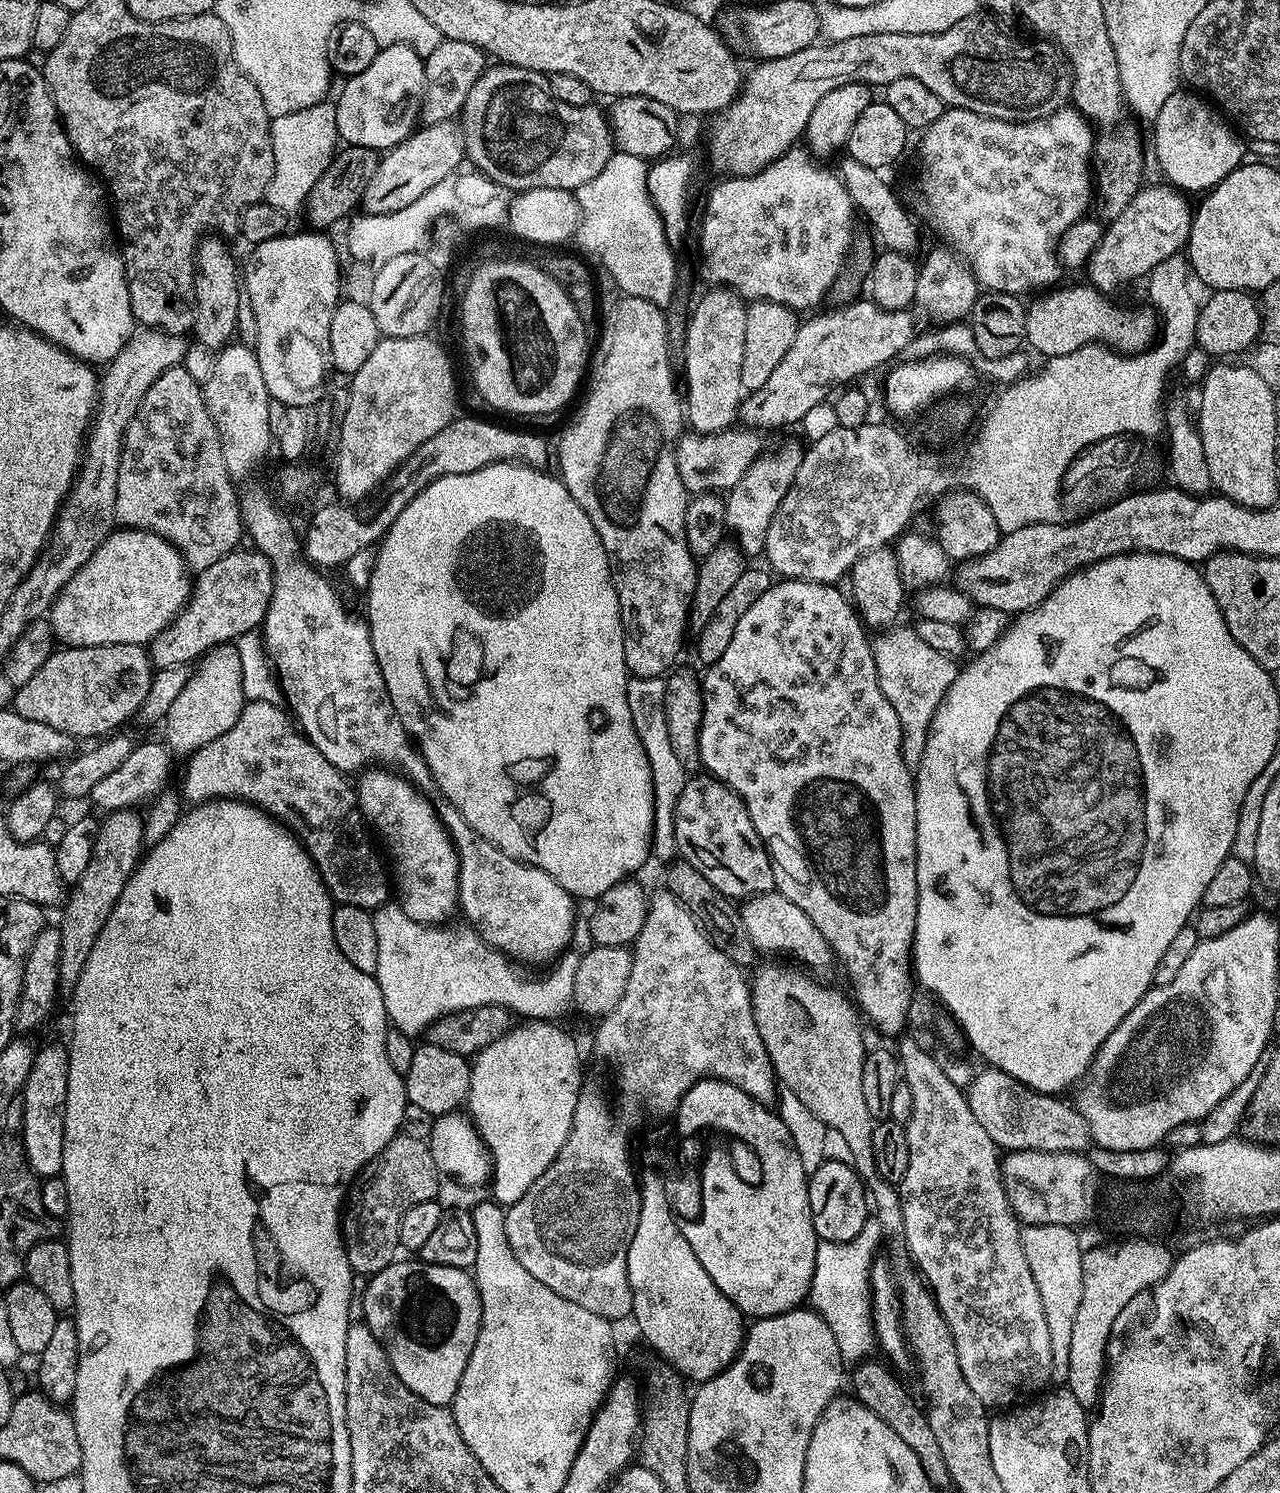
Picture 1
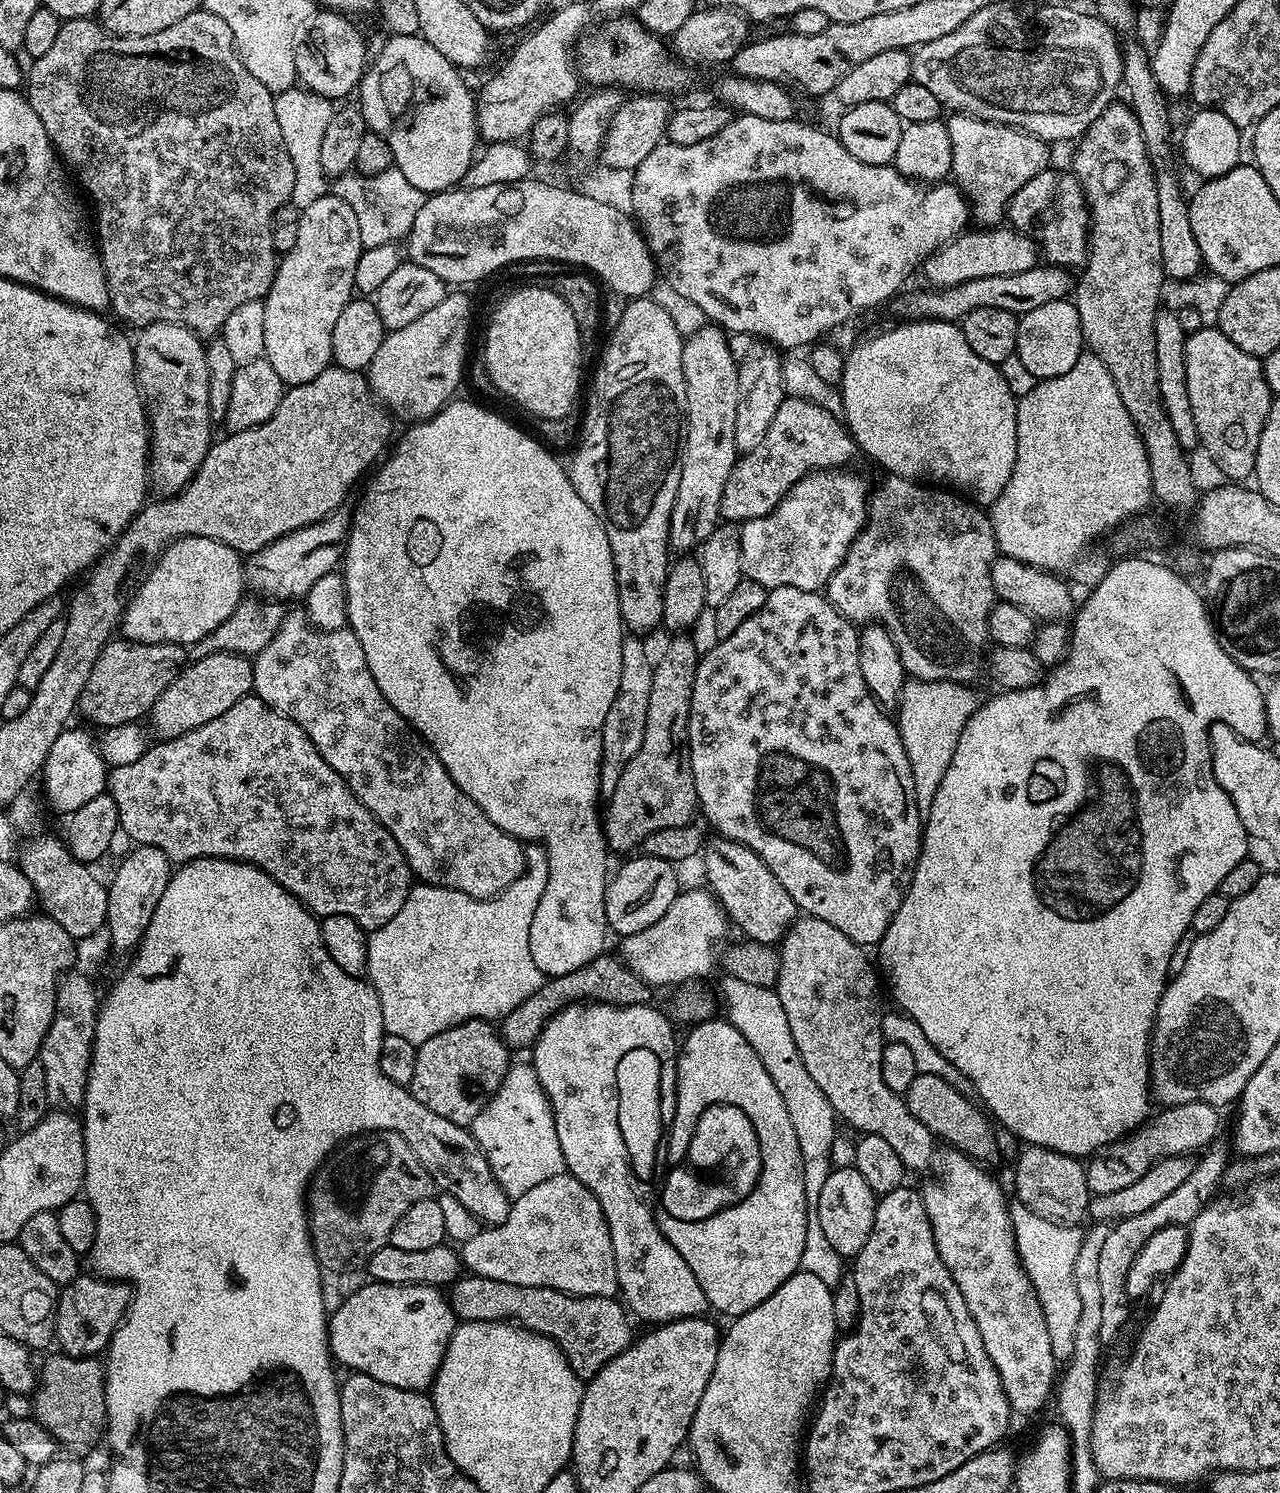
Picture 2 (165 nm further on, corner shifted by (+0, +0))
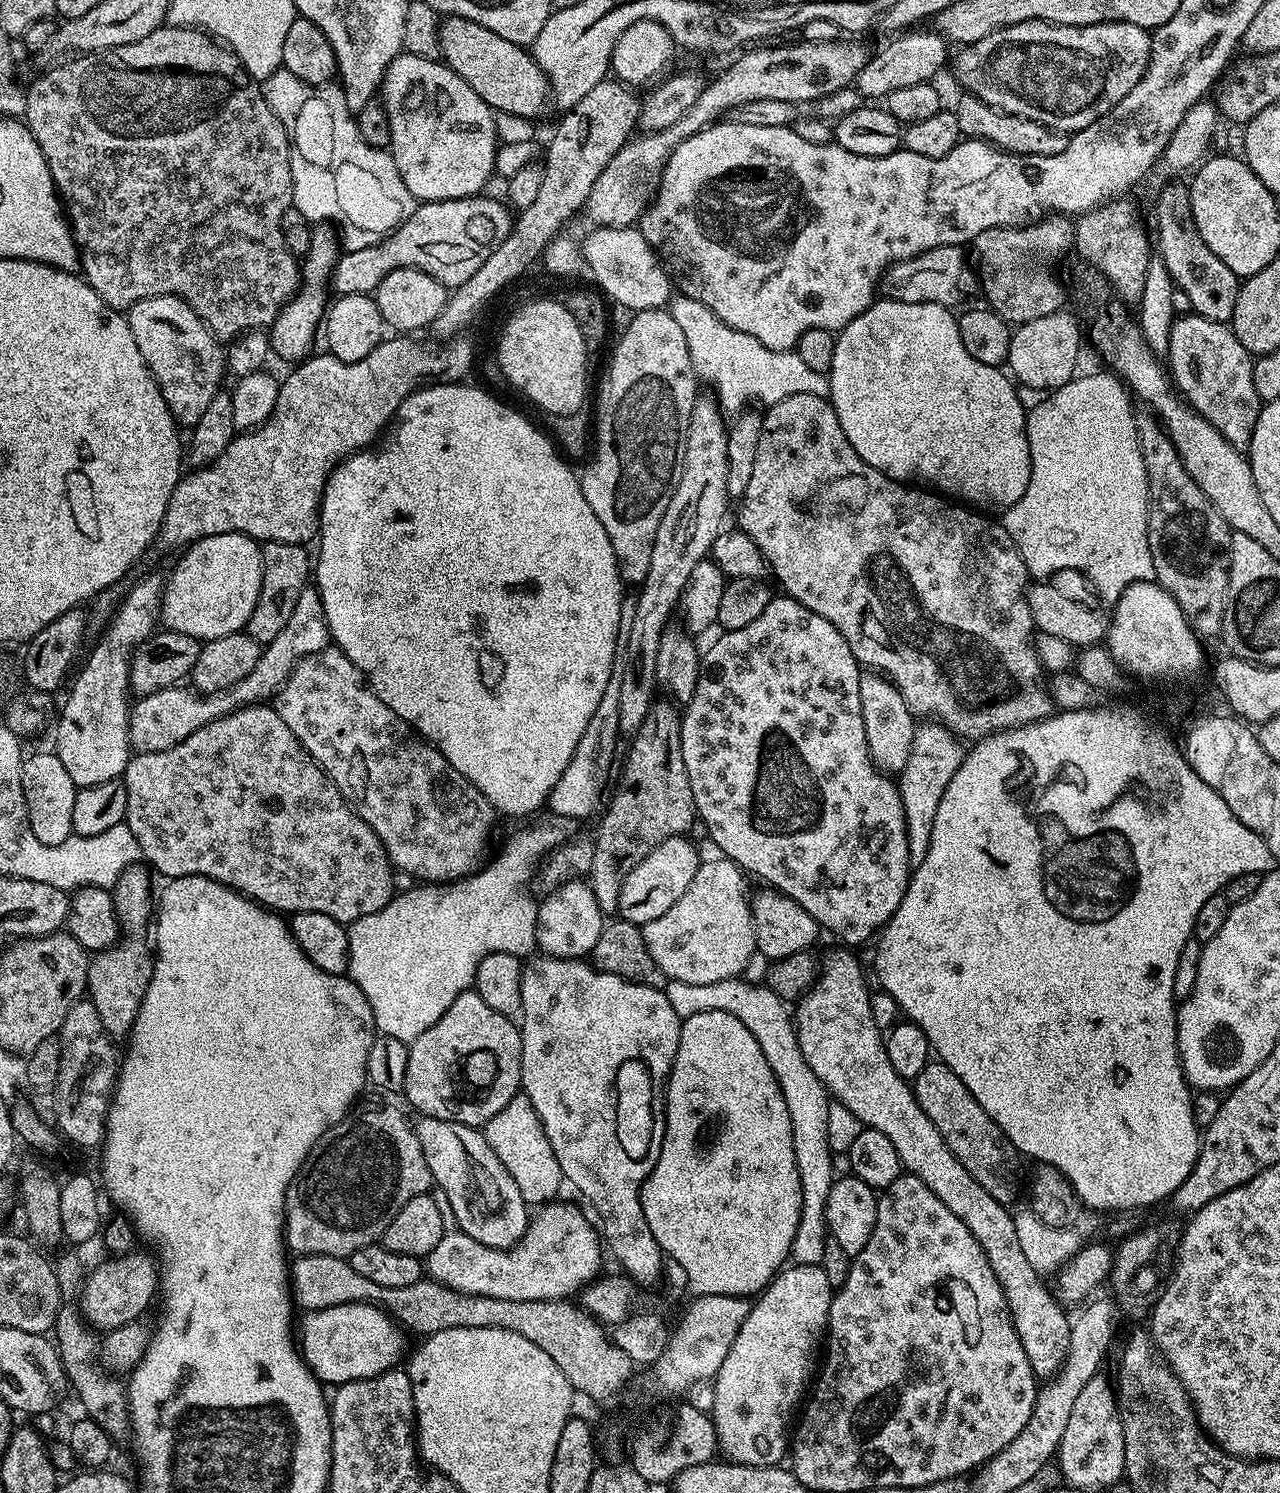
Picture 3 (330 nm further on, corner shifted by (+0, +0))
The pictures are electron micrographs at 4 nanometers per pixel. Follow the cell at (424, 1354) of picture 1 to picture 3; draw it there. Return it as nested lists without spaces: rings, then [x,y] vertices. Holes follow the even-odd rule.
[[[343,1304],[317,1312],[305,1311],[303,1315],[304,1321],[298,1324],[298,1348],[309,1370],[325,1385],[339,1386],[374,1378],[397,1367],[396,1359],[404,1348],[404,1340],[400,1337],[402,1332],[396,1321],[383,1308],[377,1308],[374,1304]]]

